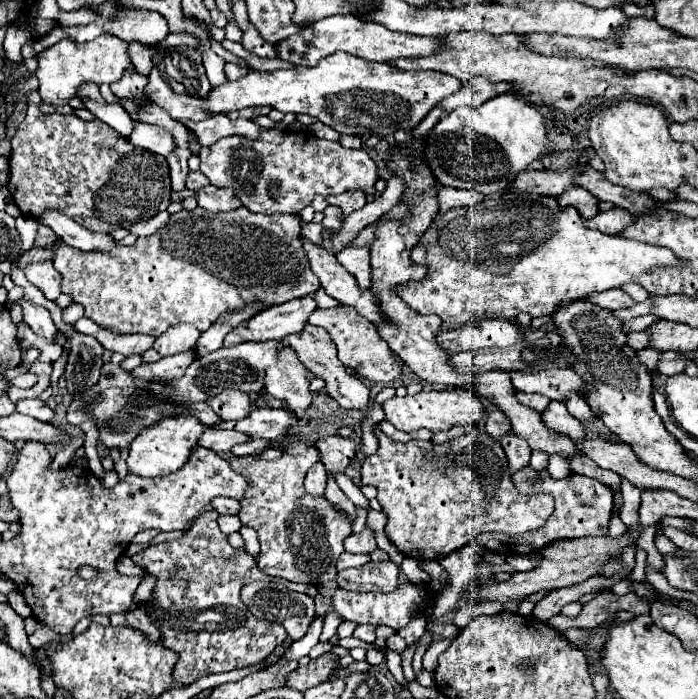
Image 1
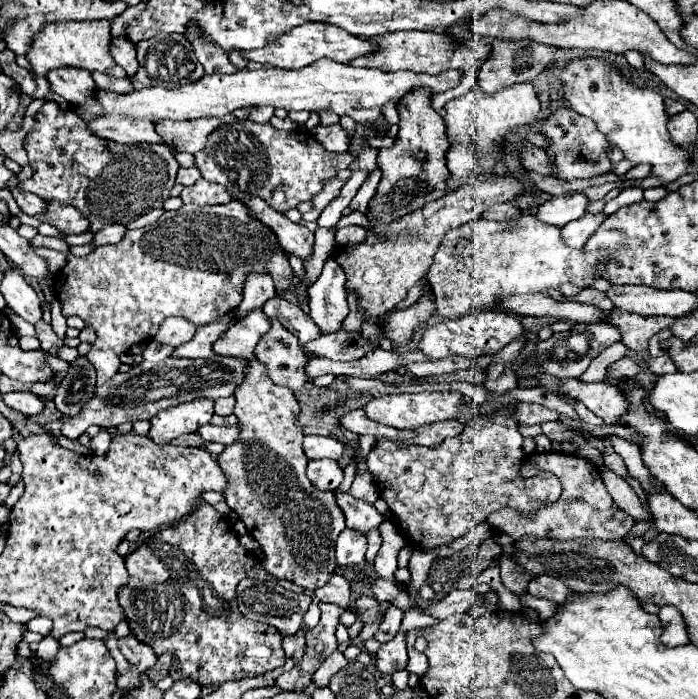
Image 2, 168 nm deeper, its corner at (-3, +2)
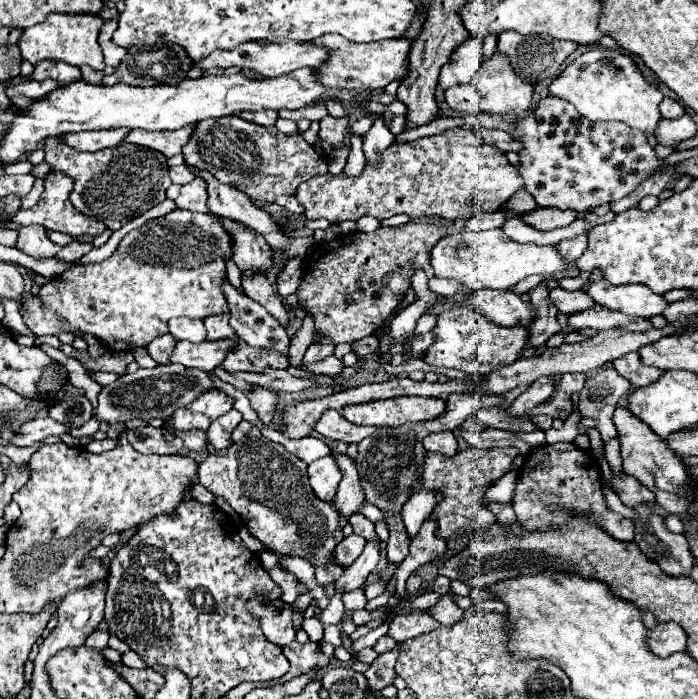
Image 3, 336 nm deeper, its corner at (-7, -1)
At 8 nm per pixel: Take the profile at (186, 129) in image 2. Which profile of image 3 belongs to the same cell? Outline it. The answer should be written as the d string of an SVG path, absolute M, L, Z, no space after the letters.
M184 126L180 130L170 130L170 132L148 132L148 130L130 130L128 138L124 138L122 144L136 144L136 146L146 146L150 150L158 150L162 154L176 156L182 152L184 144L188 142L194 126Z

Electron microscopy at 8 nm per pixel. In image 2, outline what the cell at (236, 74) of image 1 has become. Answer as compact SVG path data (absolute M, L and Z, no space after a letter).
M188 27L186 37L194 45L196 57L204 65L206 73L234 73L234 71L238 71L238 67L232 65L232 61L228 59L228 53L220 51L220 47L216 47L216 43L212 43L212 39L204 39L204 35L200 35L200 31L196 31L196 27L194 29Z

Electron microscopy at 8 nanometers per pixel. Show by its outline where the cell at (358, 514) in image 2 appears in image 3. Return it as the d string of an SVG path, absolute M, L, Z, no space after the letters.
M332 452L332 456L336 458L336 462L340 466L340 472L342 472L342 480L338 484L334 506L346 518L350 518L354 512L360 512L362 502L364 502L364 492L362 492L360 480L358 480L354 460L348 454L338 454L338 452Z

